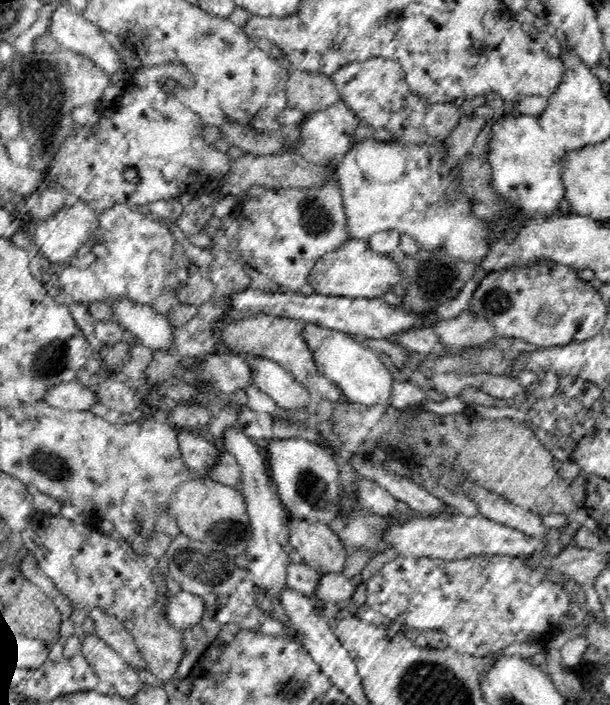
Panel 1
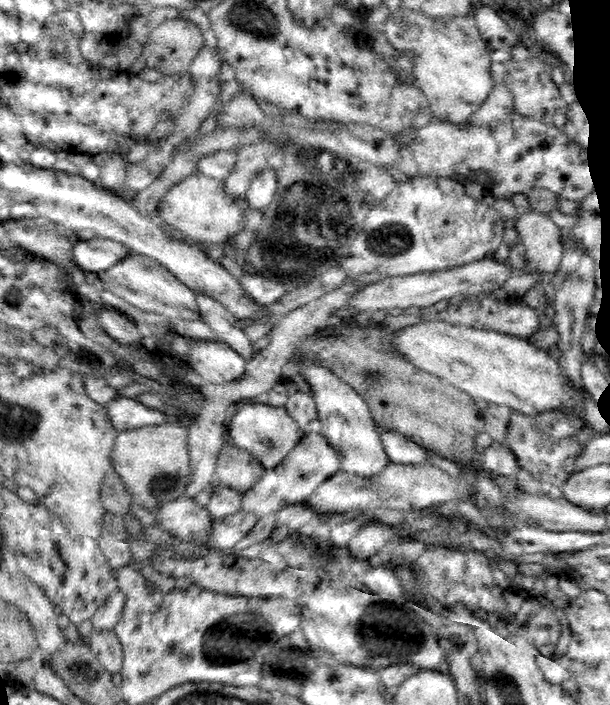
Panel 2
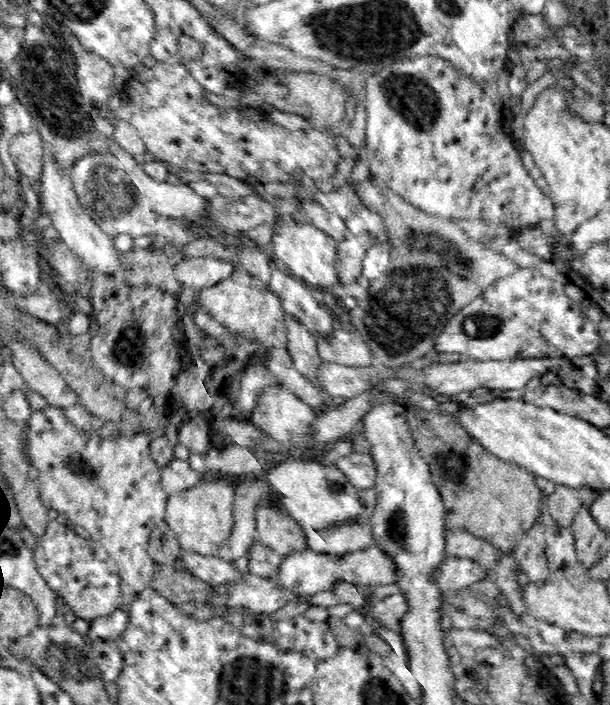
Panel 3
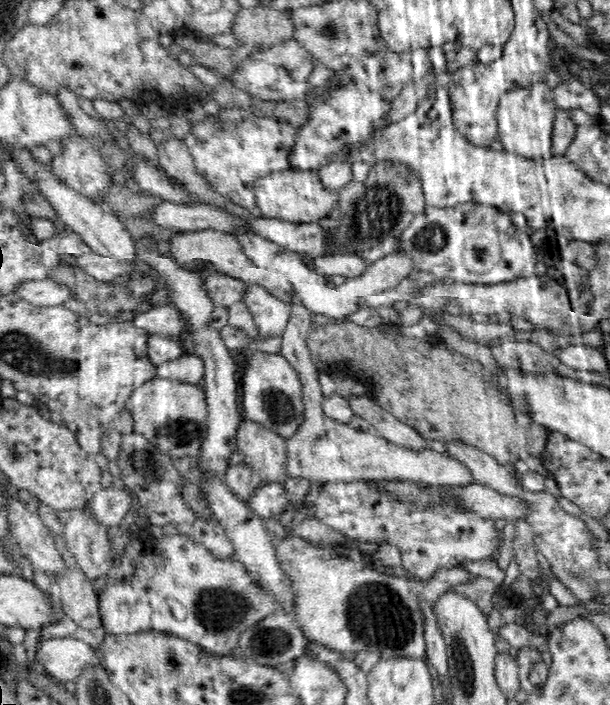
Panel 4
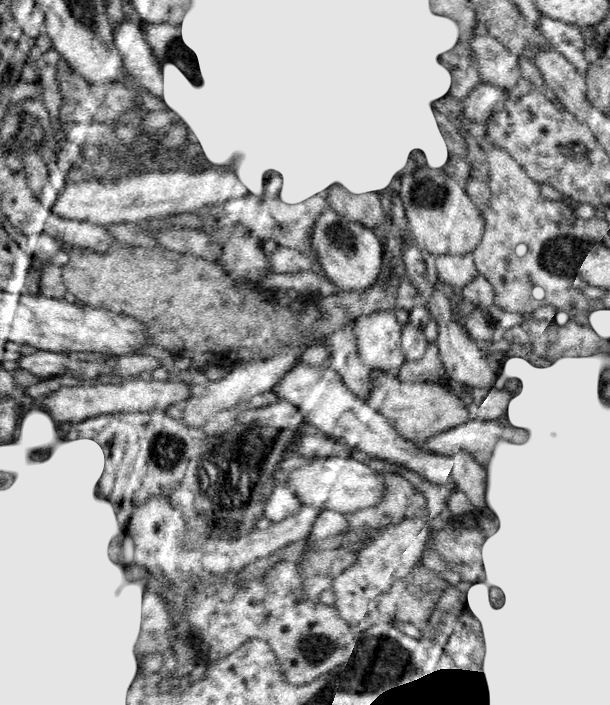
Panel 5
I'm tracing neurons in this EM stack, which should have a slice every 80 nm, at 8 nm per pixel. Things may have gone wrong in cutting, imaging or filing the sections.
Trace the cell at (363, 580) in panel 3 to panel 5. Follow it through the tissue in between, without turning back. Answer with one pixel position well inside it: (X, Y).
(158, 194)

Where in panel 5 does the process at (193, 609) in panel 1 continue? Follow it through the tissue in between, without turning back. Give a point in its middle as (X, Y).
(486, 99)

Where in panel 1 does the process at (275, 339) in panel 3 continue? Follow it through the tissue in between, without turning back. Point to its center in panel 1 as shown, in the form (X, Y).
(281, 340)

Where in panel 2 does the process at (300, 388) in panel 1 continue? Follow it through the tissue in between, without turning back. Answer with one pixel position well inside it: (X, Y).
(217, 362)

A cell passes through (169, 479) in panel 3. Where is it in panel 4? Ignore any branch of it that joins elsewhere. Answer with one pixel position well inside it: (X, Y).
(185, 368)

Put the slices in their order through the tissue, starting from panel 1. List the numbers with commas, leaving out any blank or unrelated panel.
1, 4, 5, 2, 3

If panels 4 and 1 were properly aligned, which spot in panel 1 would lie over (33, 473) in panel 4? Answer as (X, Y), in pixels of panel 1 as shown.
(92, 593)

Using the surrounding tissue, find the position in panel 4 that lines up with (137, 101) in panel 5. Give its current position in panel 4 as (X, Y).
(437, 586)

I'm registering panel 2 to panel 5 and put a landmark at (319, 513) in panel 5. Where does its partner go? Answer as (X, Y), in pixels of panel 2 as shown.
(235, 175)

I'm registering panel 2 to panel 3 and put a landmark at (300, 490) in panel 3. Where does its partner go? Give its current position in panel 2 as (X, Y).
(261, 437)

